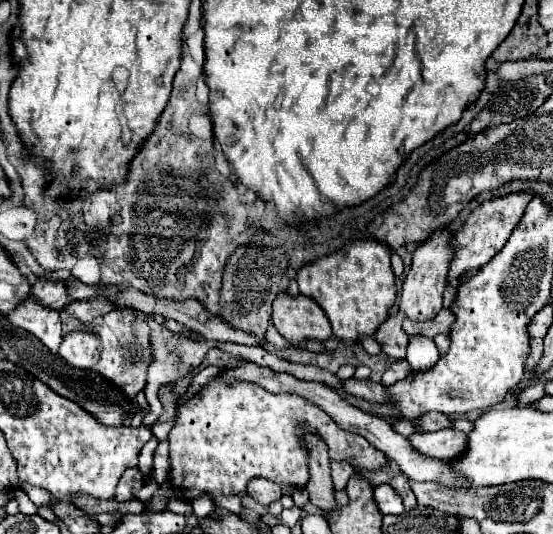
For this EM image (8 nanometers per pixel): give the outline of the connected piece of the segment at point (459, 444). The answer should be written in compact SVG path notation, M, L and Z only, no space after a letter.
M441 429L435 433L413 433L409 441L419 453L427 457L451 461L463 453L467 437L455 429Z

